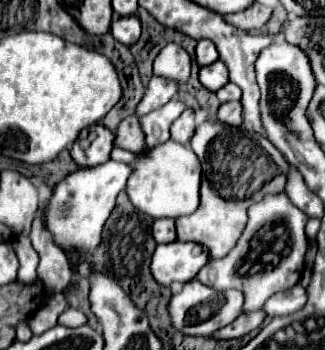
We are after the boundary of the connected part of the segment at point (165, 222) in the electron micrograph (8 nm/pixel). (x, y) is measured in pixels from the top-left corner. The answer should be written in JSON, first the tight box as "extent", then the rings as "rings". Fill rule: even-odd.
{"extent":[152,219,176,243],"rings":[[[156,219],[156,221],[154,221],[154,227],[152,227],[152,235],[154,235],[156,243],[176,241],[174,219]]]}

